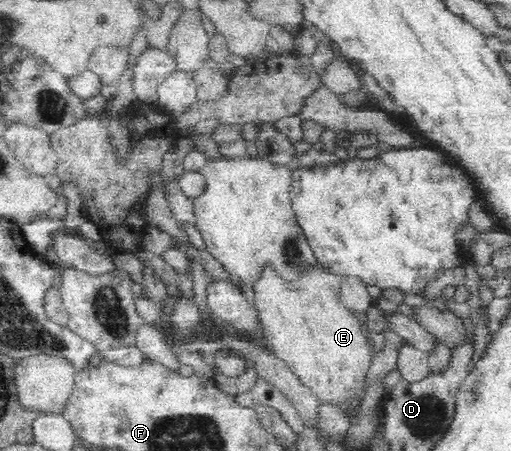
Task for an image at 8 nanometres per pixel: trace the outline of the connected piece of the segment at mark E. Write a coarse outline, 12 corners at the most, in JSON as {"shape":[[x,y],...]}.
{"shape":[[337,274],[254,284],[262,337],[358,424],[372,354]]}

